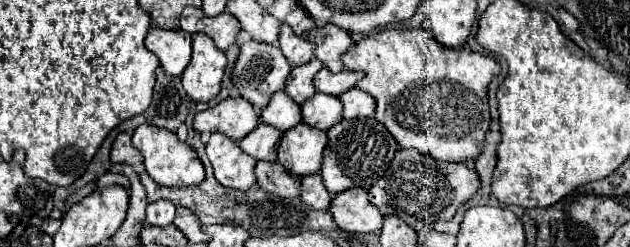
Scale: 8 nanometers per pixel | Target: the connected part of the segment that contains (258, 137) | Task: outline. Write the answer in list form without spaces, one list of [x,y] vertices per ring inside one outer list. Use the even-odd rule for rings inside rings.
[[[260,123],[254,131],[250,131],[242,139],[240,147],[242,147],[242,151],[246,151],[248,155],[252,155],[258,161],[274,161],[280,137],[282,137],[282,133],[276,127]]]

